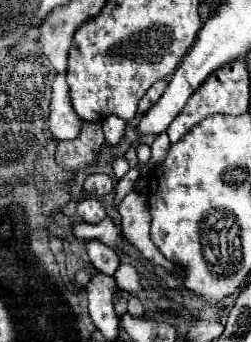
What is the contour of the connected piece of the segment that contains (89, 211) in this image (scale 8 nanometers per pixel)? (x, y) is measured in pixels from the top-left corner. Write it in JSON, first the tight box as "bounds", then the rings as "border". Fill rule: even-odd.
{"bounds":[77,197,105,223],"border":[[[87,197],[77,205],[77,213],[85,223],[99,223],[105,219],[105,207],[97,197]]]}

